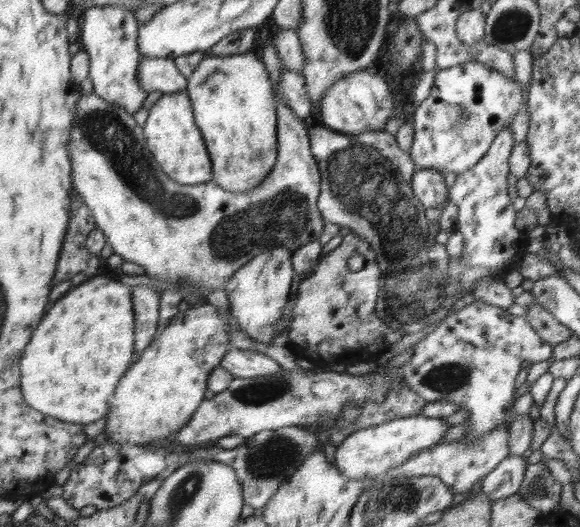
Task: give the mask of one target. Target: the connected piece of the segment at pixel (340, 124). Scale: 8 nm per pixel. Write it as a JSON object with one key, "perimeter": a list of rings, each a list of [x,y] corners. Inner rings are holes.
{"perimeter":[[[367,69],[344,76],[324,93],[320,101],[320,113],[324,125],[352,136],[384,129],[386,122],[394,113],[394,98],[381,71]]]}

